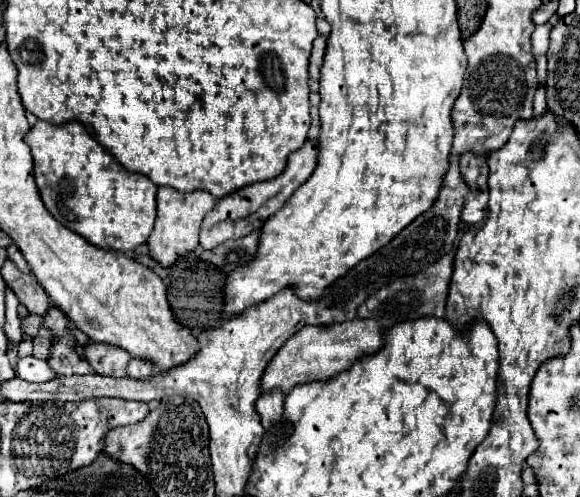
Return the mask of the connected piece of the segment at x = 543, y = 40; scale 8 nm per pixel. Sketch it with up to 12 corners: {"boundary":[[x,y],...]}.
{"boundary":[[538,25],[532,33],[532,53],[538,85],[546,83],[546,51],[552,25]]}

